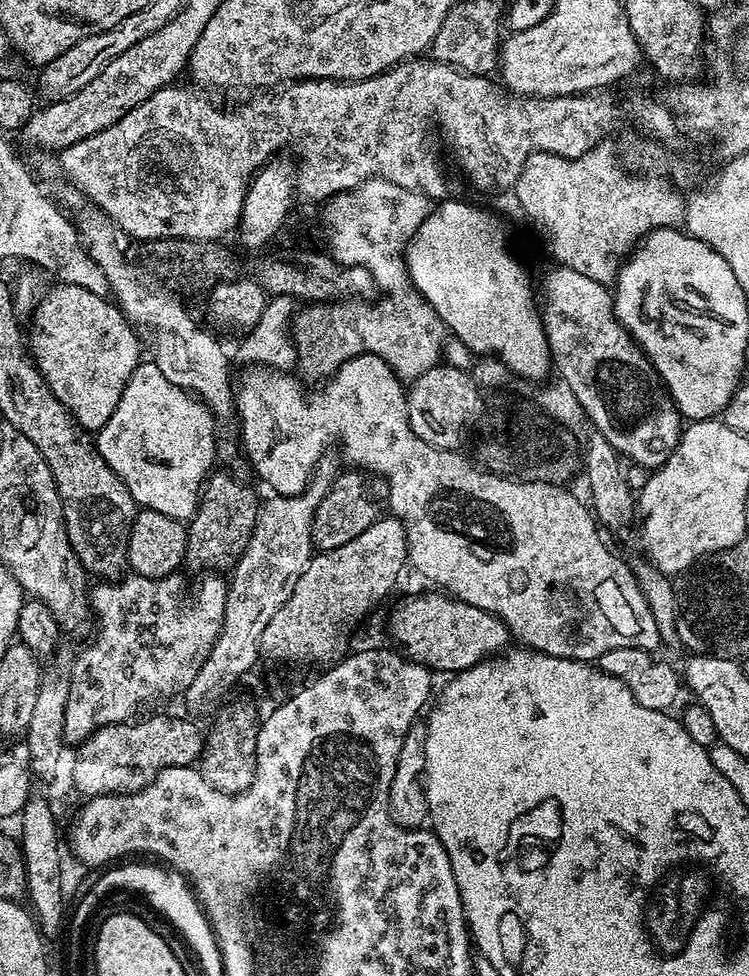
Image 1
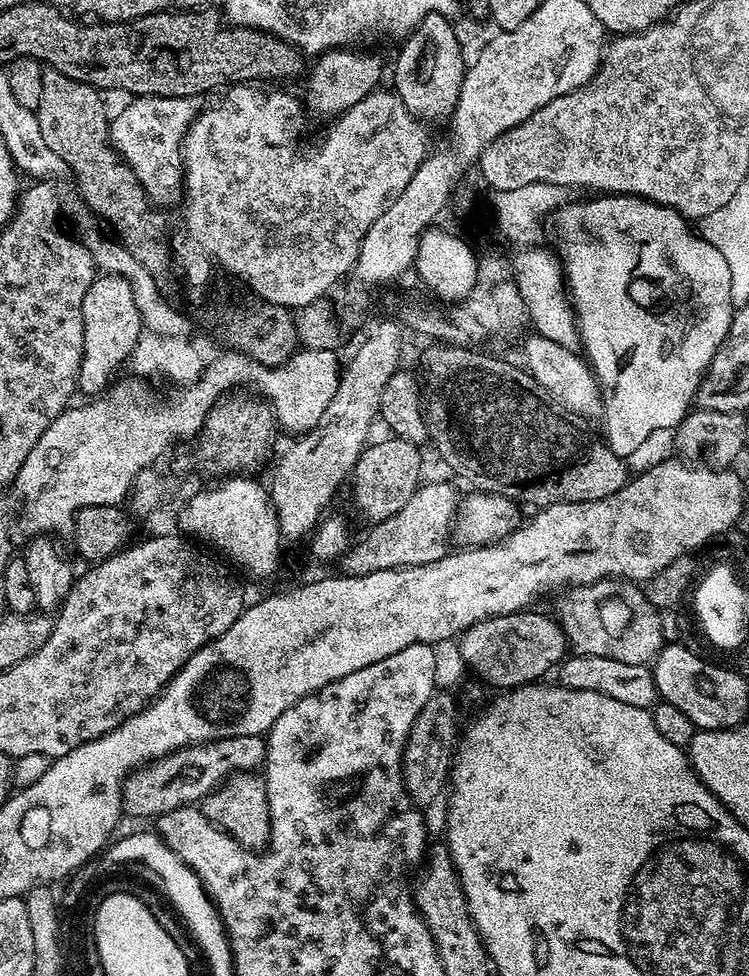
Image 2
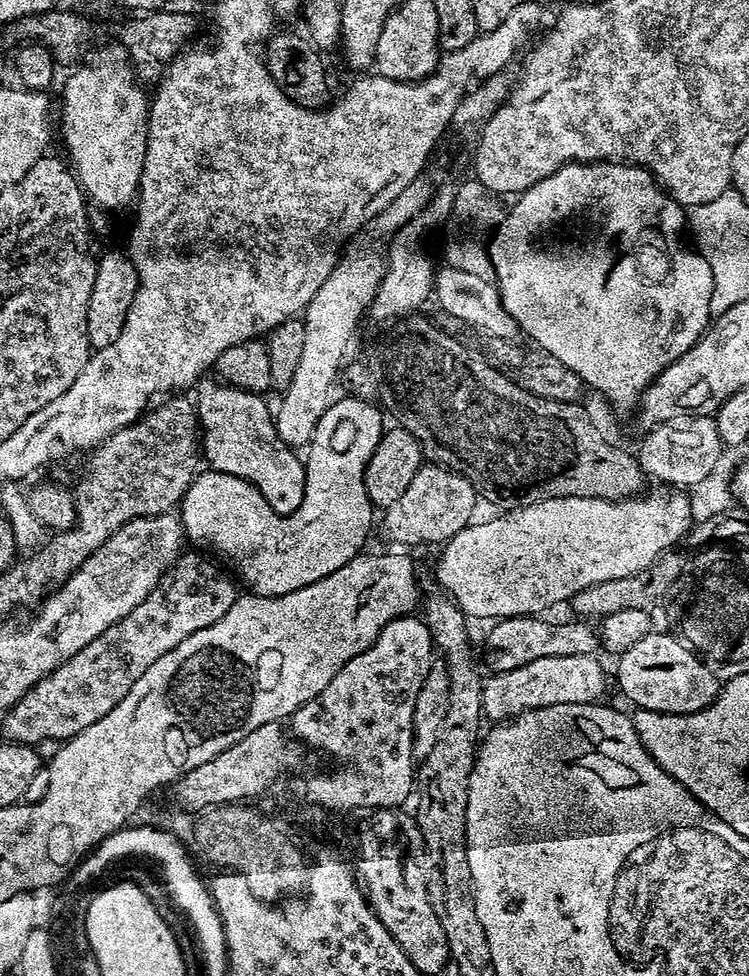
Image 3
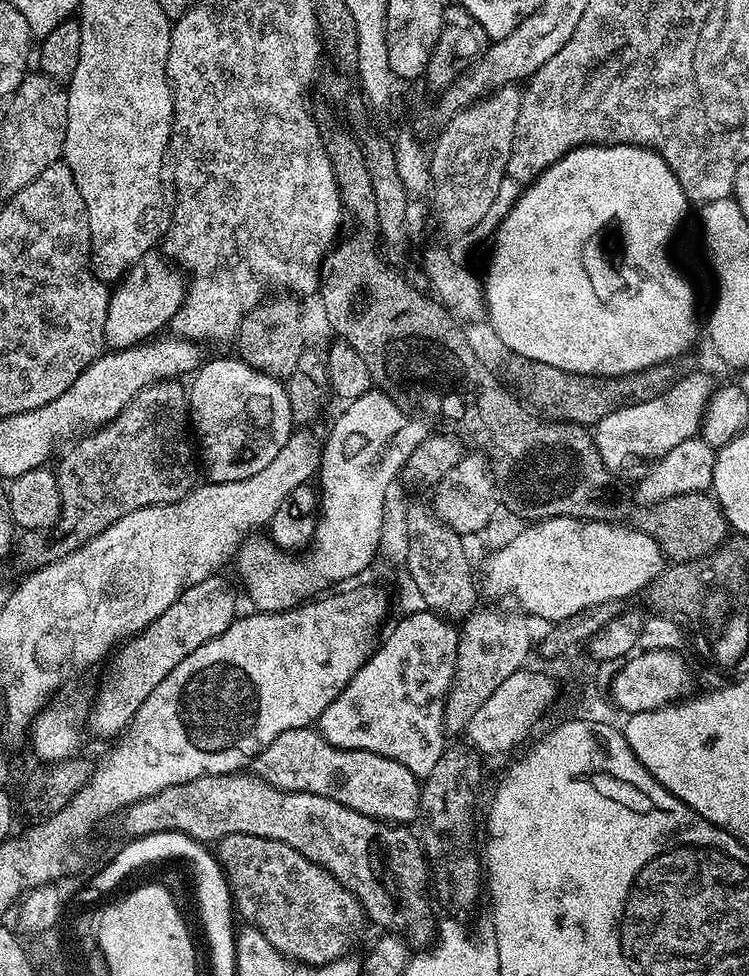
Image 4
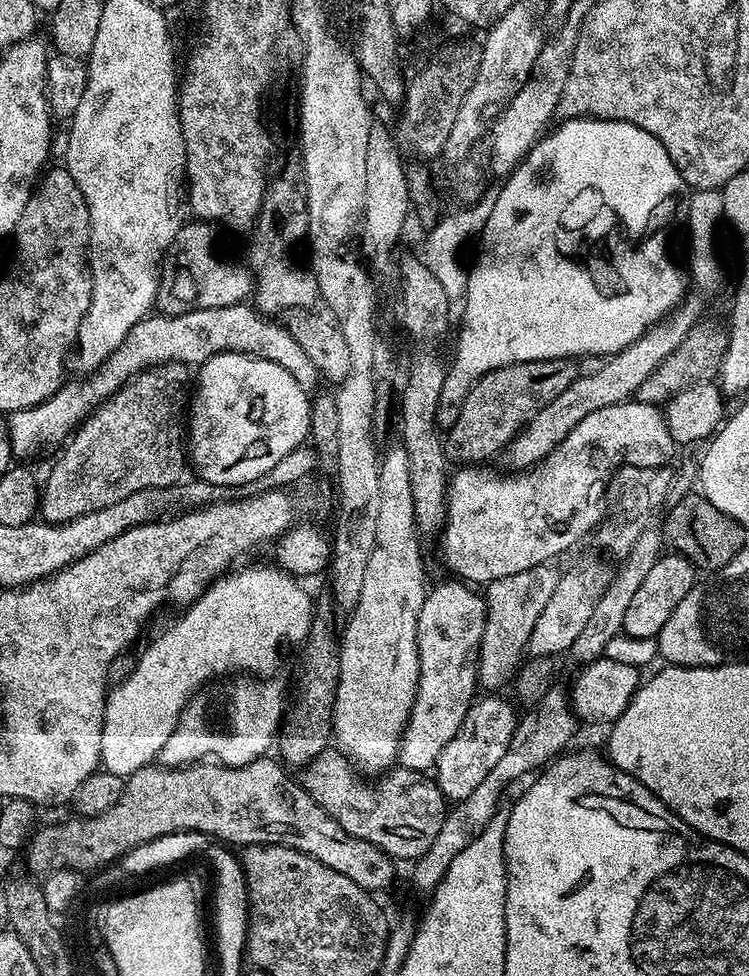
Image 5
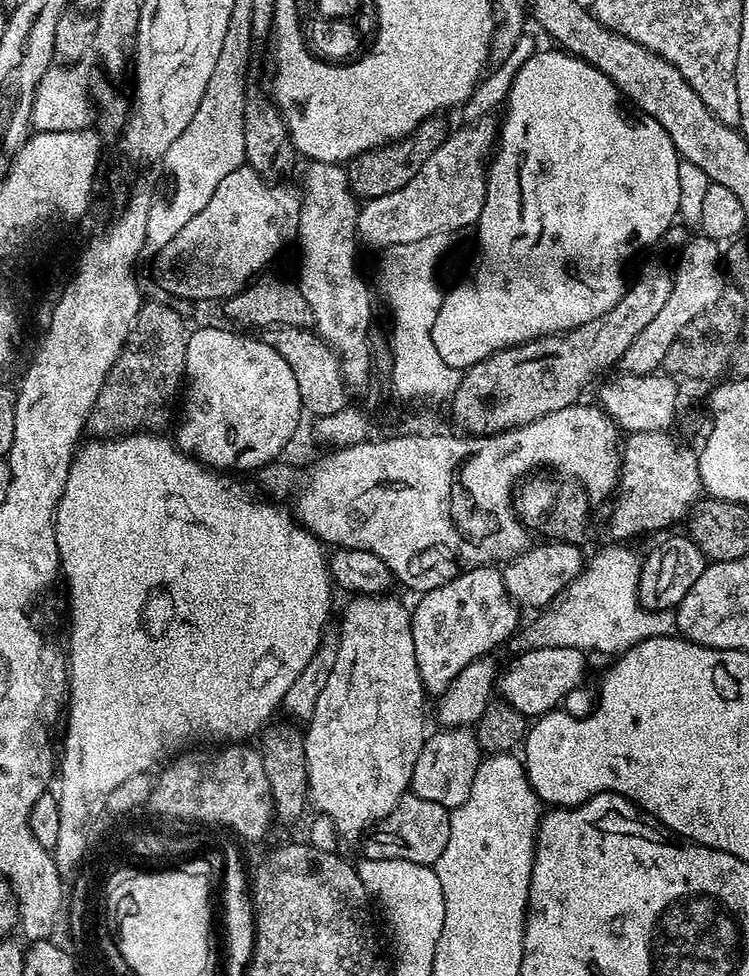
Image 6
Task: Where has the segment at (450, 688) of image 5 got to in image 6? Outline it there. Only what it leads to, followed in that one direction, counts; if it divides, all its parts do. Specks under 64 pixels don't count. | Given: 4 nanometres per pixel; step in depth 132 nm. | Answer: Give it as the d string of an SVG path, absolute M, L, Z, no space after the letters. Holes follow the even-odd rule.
M496 566L471 568L417 600L411 609L414 654L422 662L425 693L433 698L441 697L464 667L511 640L521 615L506 590L503 571Z

